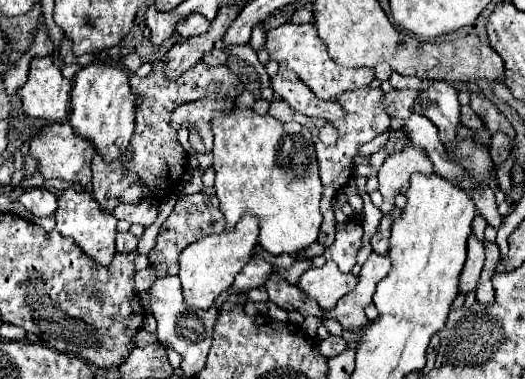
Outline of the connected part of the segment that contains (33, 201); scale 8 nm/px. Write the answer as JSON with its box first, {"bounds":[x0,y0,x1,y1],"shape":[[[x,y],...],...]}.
{"bounds":[19,189,57,217],"shape":[[[29,189],[25,191],[19,201],[25,205],[25,209],[29,213],[33,213],[35,217],[47,217],[53,215],[57,209],[57,197],[47,191],[47,189]]]}

